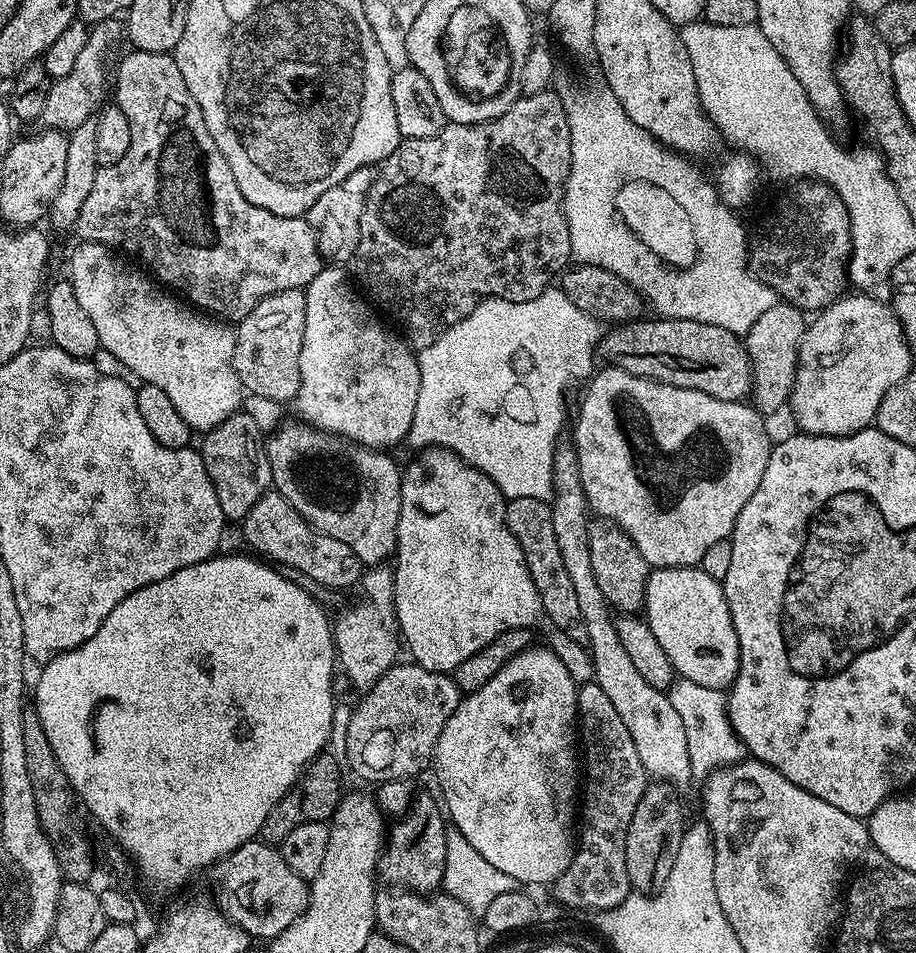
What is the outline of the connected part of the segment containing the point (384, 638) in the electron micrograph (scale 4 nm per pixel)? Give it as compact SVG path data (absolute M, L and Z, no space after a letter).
M372 566L365 571L364 575L361 576L360 582L358 585L358 593L360 592L360 601L357 604L352 604L340 617L335 617L334 623L332 624L332 641L336 644L336 654L338 657L339 667L342 669L342 676L349 680L354 687L357 688L357 693L363 694L368 691L368 689L373 688L374 685L378 682L382 674L386 674L386 670L390 670L392 665L397 663L398 657L396 656L399 652L402 652L402 637L400 635L400 630L396 622L396 607L394 606L394 578L392 577L393 569L388 566Z

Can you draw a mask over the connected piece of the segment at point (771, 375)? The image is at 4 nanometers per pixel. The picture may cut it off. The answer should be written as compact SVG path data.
M778 302L770 306L770 310L761 312L758 322L754 322L752 329L743 337L744 349L752 363L750 400L757 412L769 414L789 403L796 377L800 339L804 336L805 327L805 313L793 304Z

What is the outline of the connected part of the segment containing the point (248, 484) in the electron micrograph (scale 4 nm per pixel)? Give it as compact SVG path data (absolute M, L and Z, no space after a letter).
M241 410L203 435L205 445L199 454L204 460L206 474L210 474L214 494L218 494L218 506L222 506L225 521L243 522L254 502L272 488L265 429L260 428L248 412Z

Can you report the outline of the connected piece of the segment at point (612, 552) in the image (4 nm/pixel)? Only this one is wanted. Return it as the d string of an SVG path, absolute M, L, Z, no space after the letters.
M603 518L588 521L588 541L590 542L590 567L594 569L594 579L598 581L598 590L606 598L609 608L620 614L636 614L643 609L646 598L646 582L650 566L642 558L642 550L618 525Z

